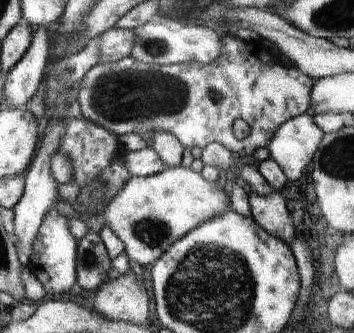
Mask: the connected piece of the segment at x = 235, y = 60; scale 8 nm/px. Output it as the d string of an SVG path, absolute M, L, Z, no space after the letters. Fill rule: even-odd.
M228 33L221 37L222 52L213 63L200 66L194 63L151 65L138 62L132 55L120 60L95 64L82 77L78 102L85 119L104 127L115 135L146 134L164 131L178 138L183 148L203 148L211 142L223 144L239 156L252 156L254 150L268 146L272 135L287 120L303 115L311 108L313 78L296 67L288 66L270 56L266 46L256 46L255 37ZM242 118L250 126L251 134L240 140L232 131L234 120Z

